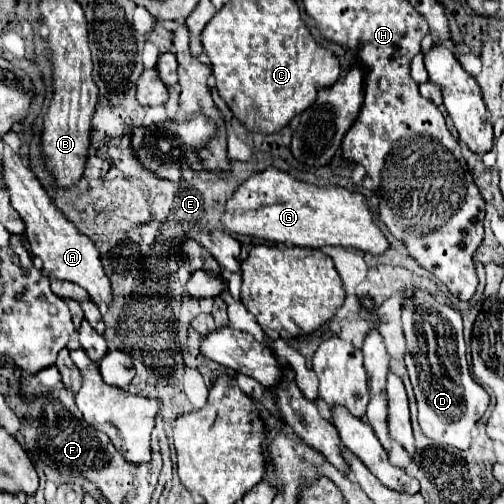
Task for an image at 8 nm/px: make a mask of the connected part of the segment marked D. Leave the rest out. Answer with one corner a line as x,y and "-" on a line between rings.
427,292
413,294
413,300
403,306
403,330
409,348
405,366
419,406
419,426
437,444
467,450
471,446
471,430
489,408
491,398
469,374
461,314
439,304

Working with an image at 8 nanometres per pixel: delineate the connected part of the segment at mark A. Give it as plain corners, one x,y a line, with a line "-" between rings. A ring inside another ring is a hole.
9,146
3,148
3,178
11,196
11,206
19,212
19,216
27,224
25,236
29,240
31,254
43,260
43,270
51,278
79,284
81,288
89,292
91,300
97,306
109,306
113,302
113,294
111,294
109,278
99,260
99,250
95,248
91,238
81,234
65,218
65,214
53,204
53,200
49,198
45,188
39,184
39,180
33,176
33,172
21,162
21,158

